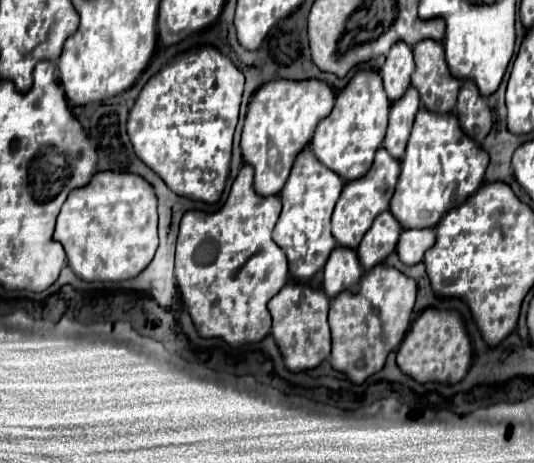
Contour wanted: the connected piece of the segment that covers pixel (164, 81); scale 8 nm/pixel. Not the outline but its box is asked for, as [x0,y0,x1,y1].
[129,47,243,203]

